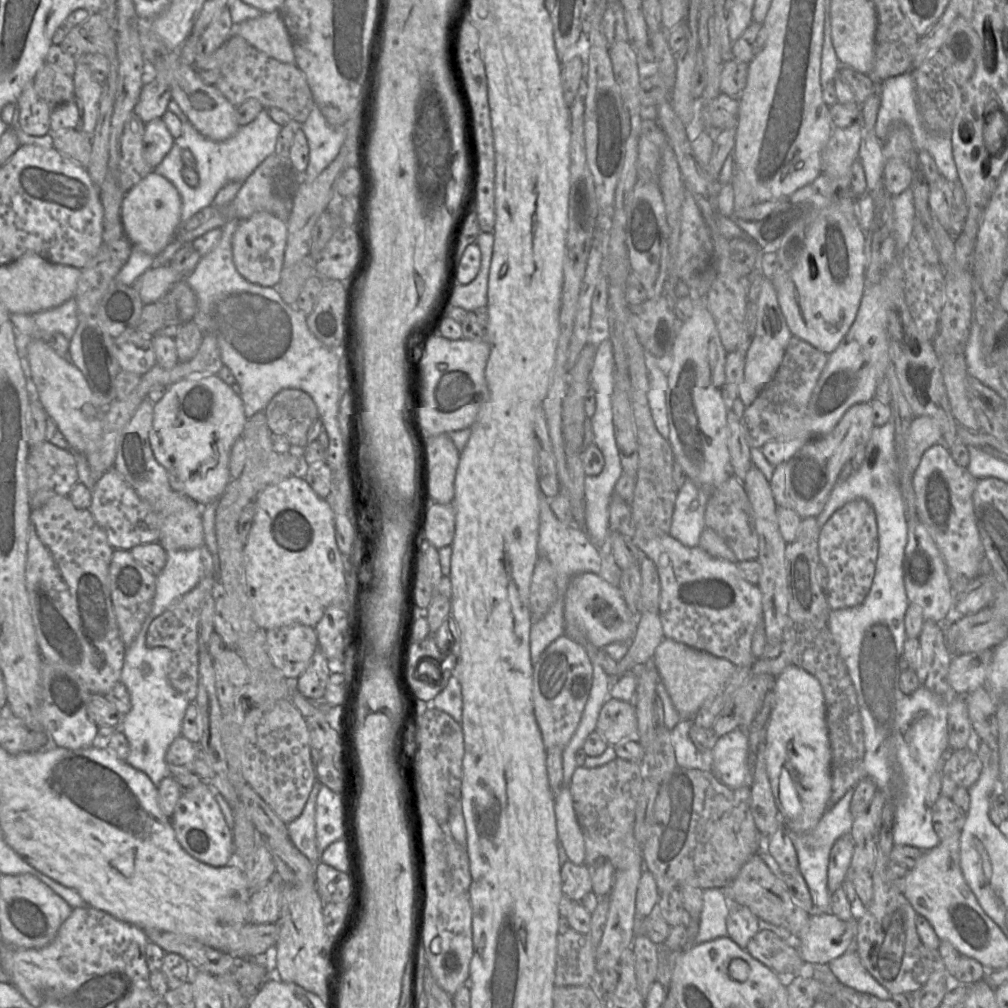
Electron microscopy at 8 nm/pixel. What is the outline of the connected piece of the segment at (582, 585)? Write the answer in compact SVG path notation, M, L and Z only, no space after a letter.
M581 573L571 579L564 598L565 623L583 625L589 641L595 647L630 642L637 632L639 616L629 609L620 588L611 585L600 575Z

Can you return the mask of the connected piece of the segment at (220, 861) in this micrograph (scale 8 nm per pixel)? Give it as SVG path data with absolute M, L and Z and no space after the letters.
M203 781L194 789L183 793L170 820L178 842L195 859L214 867L240 864L237 863L236 856L233 856L233 834L215 799L215 791L210 786L210 781Z

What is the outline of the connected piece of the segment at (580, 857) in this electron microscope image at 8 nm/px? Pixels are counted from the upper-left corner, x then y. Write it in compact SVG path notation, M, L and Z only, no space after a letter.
M562 784L560 793L555 797L555 816L558 838L569 861L576 865L584 865L585 842L569 786Z

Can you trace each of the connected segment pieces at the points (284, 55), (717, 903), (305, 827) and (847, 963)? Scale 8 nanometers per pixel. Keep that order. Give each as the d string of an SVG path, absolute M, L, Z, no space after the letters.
M279 11L262 13L257 18L241 22L237 27L234 26L234 34L238 34L252 47L271 58L285 64L295 64L291 38Z
M721 888L703 890L703 908L700 916L700 929L694 942L687 942L686 949L705 941L727 937L727 917L732 903L724 896Z
M315 781L301 814L287 824L288 838L312 863L320 861L315 834L316 798L322 784Z
M847 951L827 964L843 985L857 992L868 993L881 1000L891 999L891 994L881 986L862 965L856 952Z

